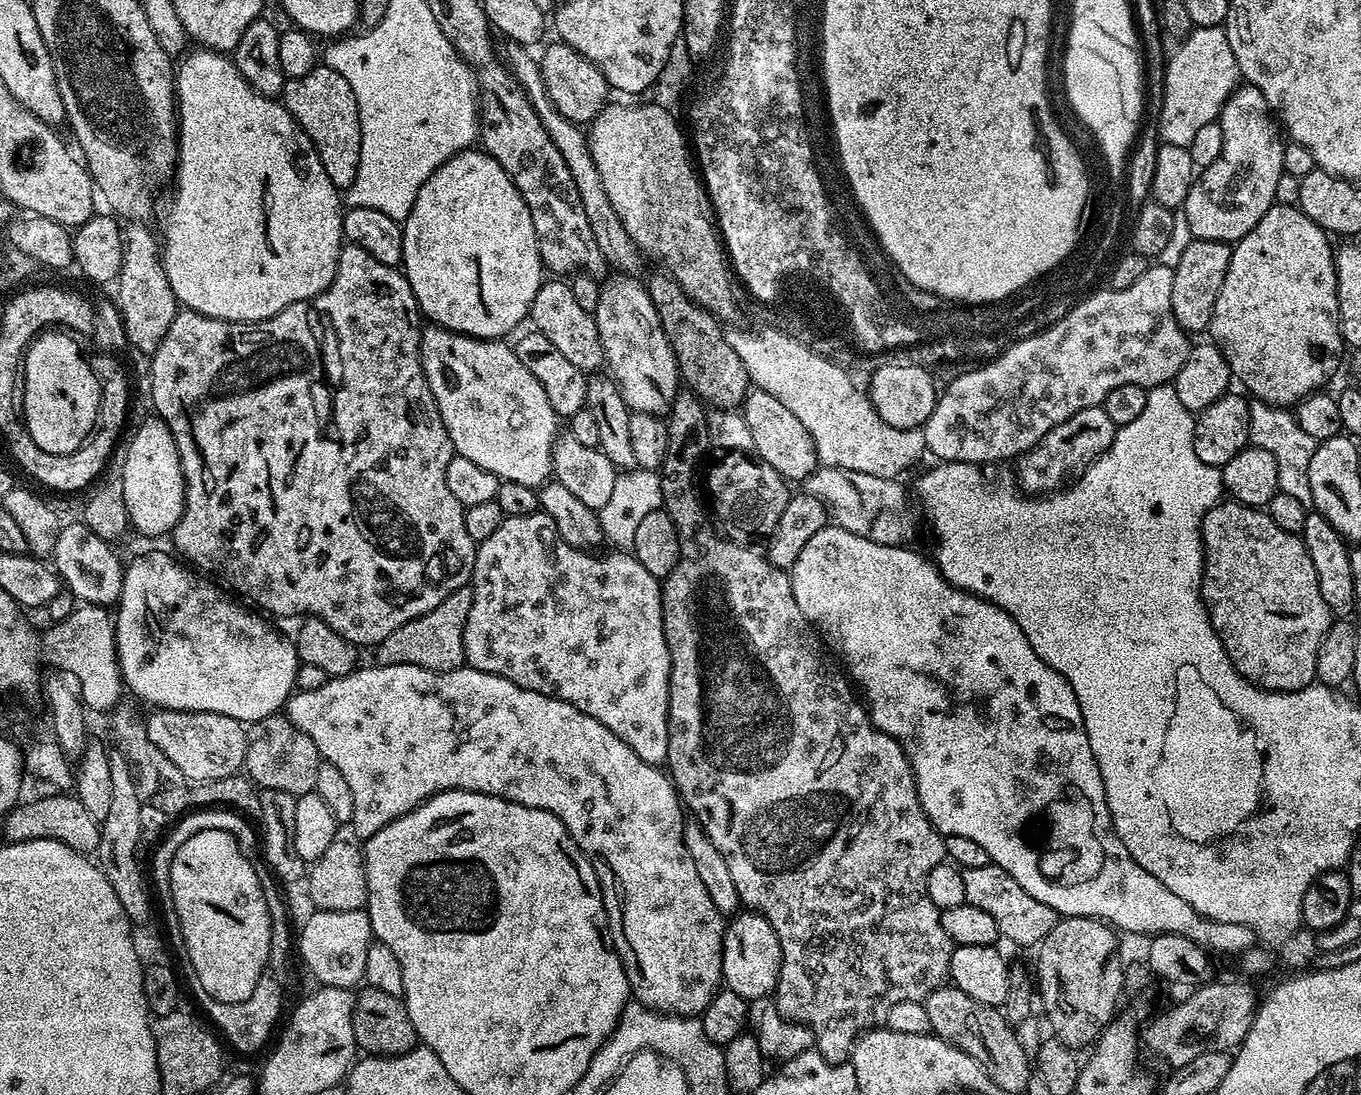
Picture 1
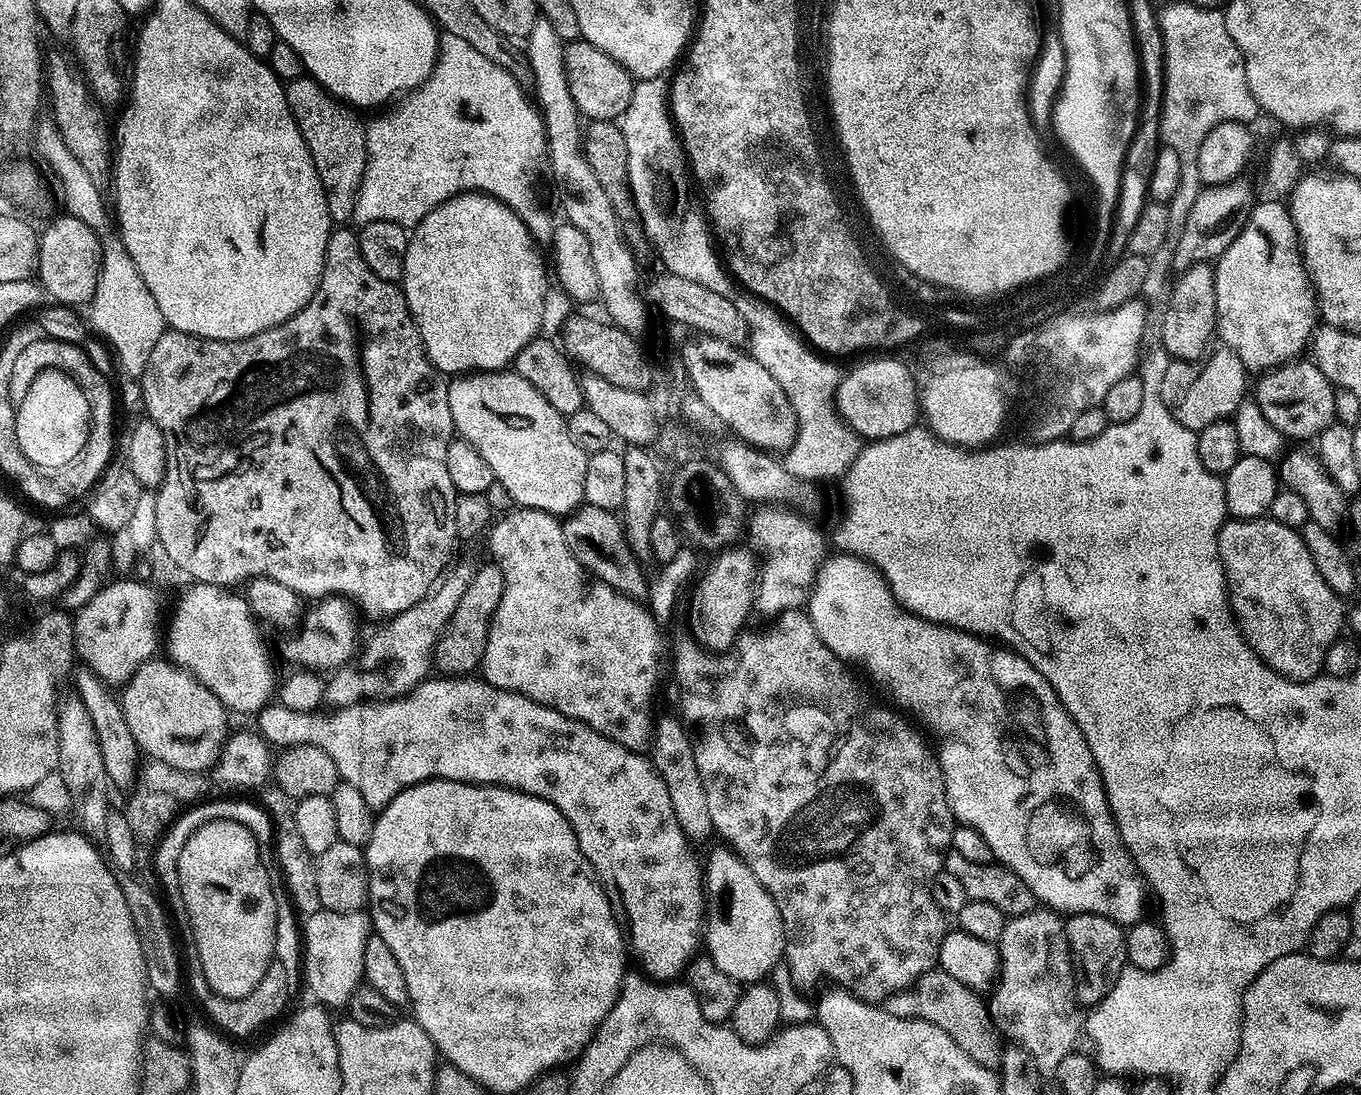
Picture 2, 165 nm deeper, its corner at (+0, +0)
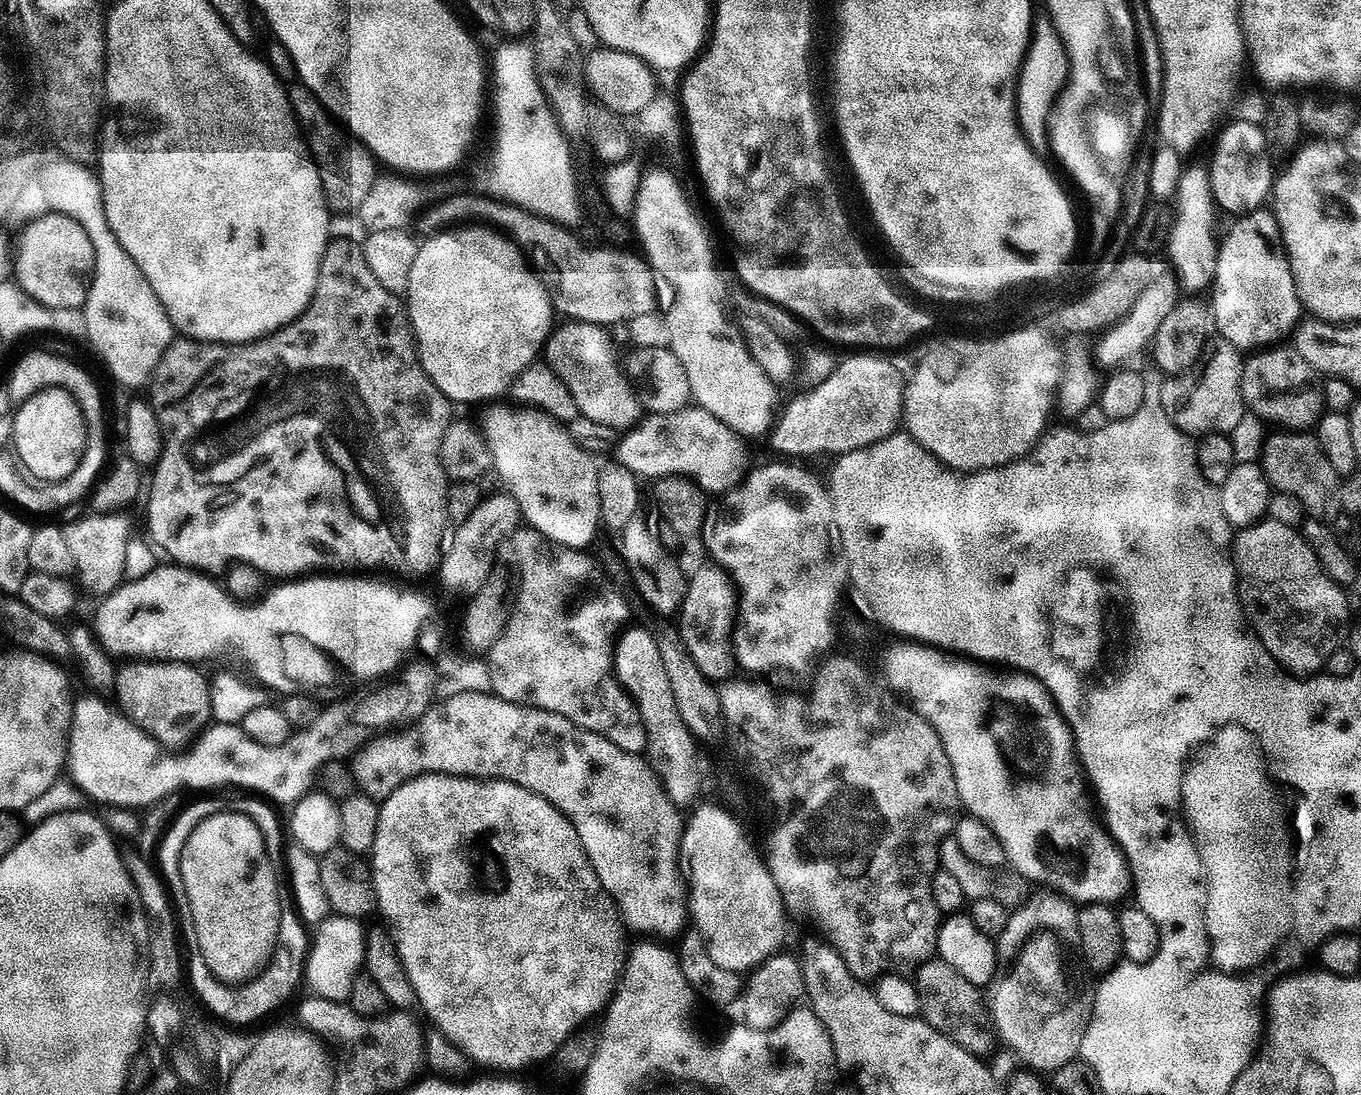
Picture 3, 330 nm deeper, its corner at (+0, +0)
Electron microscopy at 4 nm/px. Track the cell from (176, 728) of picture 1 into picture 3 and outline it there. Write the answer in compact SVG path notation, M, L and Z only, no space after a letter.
M133 659L117 667L114 693L119 711L160 746L182 746L204 731L210 720L209 681L199 667L170 660Z

